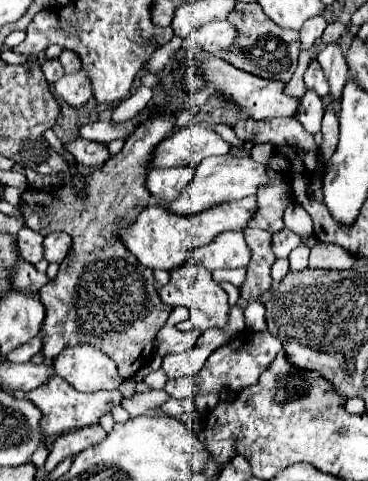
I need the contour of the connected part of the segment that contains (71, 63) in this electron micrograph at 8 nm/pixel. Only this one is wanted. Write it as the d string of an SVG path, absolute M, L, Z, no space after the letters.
M63 51L63 53L59 55L59 61L61 61L65 73L77 73L77 71L79 71L79 59L77 59L77 55L73 55L71 51Z

